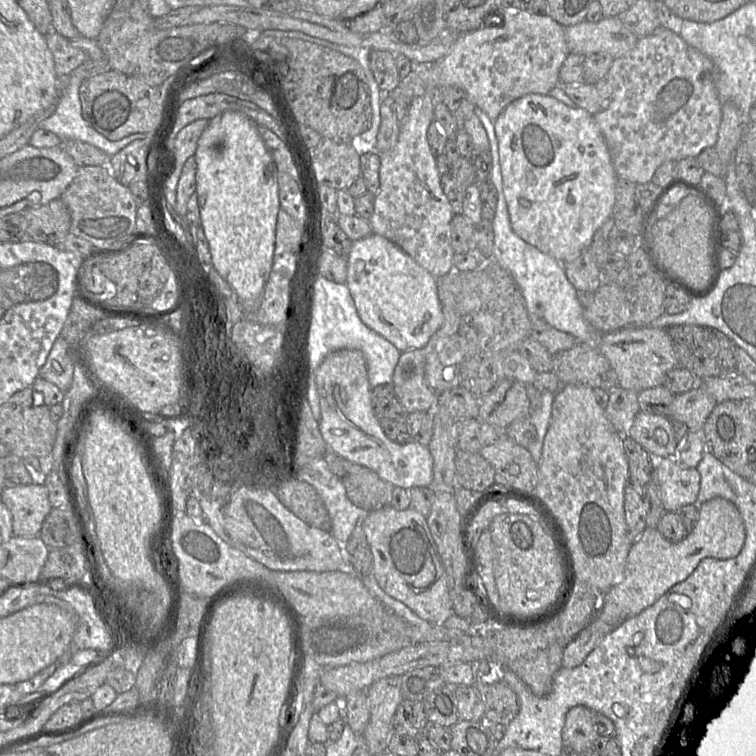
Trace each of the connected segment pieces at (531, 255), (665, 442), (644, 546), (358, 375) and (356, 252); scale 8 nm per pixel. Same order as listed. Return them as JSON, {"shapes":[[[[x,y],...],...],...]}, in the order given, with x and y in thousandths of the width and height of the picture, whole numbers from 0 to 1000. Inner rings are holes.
{"shapes":[[[[628,140],[627,151],[640,167],[651,205],[649,239],[653,243],[659,265],[655,287],[651,292],[653,324],[651,343],[669,356],[684,374],[693,394],[701,418],[710,418],[730,433],[755,442],[763,452],[791,455],[796,442],[788,438],[772,421],[772,406],[763,393],[763,384],[751,370],[746,349],[696,321],[679,306],[675,295],[671,267],[665,254],[664,229],[660,214],[659,187],[655,177],[653,160]]],[[[845,542],[829,575],[845,586],[865,607],[896,603],[897,587],[885,552]]],[[[951,657],[923,669],[921,694],[898,717],[886,717],[869,698],[854,697],[836,718],[825,766],[795,787],[788,816],[806,827],[820,827],[864,800],[893,772],[910,765],[931,738],[964,739],[975,735],[984,714],[985,700],[976,673],[968,664]]],[[[452,462],[435,468],[418,489],[418,512],[425,544],[422,567],[437,595],[488,619],[521,644],[541,648],[571,643],[573,606],[566,590],[549,583],[528,587],[508,574],[492,540],[485,479],[478,464]]],[[[492,308],[466,319],[458,376],[478,425],[529,466],[561,459],[586,427],[578,369],[503,311]]]]}

